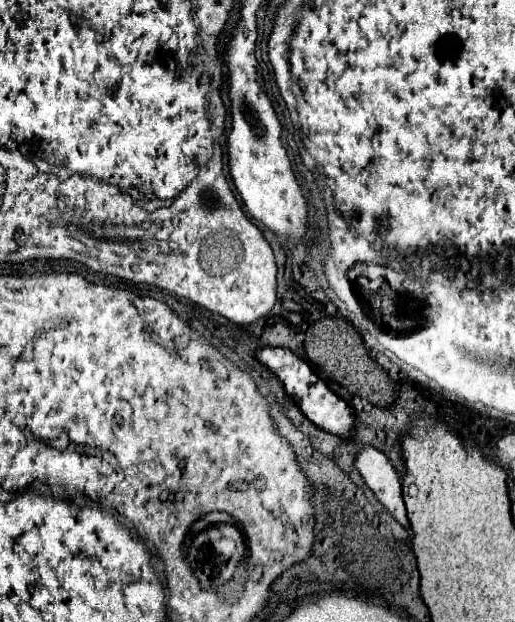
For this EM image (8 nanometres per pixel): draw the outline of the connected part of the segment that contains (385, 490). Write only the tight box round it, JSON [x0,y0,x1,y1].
[355,446,411,530]

